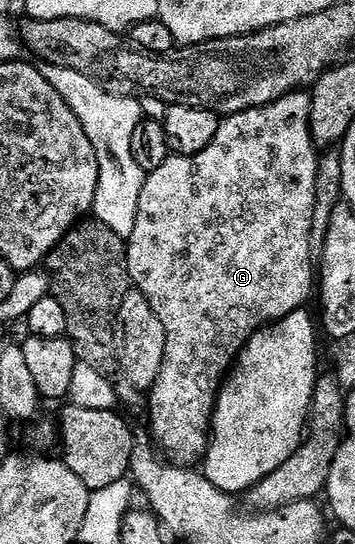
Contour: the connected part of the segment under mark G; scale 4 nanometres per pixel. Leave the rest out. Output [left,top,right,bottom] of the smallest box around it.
[126,92,320,468]

